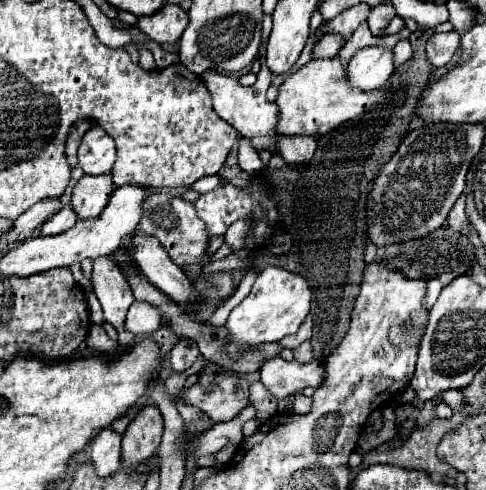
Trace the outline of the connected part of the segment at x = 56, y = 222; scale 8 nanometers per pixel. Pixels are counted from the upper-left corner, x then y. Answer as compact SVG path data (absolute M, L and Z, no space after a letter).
M63 206L63 210L59 210L57 216L53 216L49 222L45 222L41 226L41 236L63 234L71 226L75 226L75 222L77 222L77 218L71 214L71 206Z

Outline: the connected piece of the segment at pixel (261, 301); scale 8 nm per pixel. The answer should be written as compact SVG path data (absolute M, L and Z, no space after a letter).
M269 266L265 268L249 296L231 310L229 320L227 320L227 330L231 334L231 344L227 346L229 356L235 360L241 354L241 344L257 344L257 342L277 342L287 334L295 334L301 326L301 322L307 318L311 312L311 302L313 302L313 290L301 274L293 274L289 270Z

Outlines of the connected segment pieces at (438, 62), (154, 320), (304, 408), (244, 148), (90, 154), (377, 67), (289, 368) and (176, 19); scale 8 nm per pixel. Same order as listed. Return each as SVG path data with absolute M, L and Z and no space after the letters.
M457 32L433 34L427 40L427 60L433 64L433 68L441 68L451 62L457 48L459 48L459 34Z
M135 300L127 312L125 318L125 330L133 332L137 336L143 334L153 334L155 330L161 328L161 314L149 302L139 302Z
M297 394L295 400L293 400L293 410L299 412L299 414L311 412L311 406L313 406L313 400L307 398L307 396L303 396L303 394Z
M247 138L239 140L237 158L239 158L241 170L245 170L249 174L257 174L261 170L261 158L259 158L259 154L255 152L255 148L251 146L251 142Z
M93 126L85 132L81 146L79 146L79 166L85 174L105 174L111 172L115 164L115 144L111 136Z
M361 48L347 64L347 82L359 90L381 88L393 72L393 54L383 48Z
M279 356L263 360L259 368L261 382L267 386L267 390L277 398L283 400L291 394L301 392L305 386L317 388L323 378L323 366L321 360L313 360L311 364L299 364L295 360L287 362Z
M167 4L151 16L139 16L137 28L143 30L151 40L159 44L165 44L165 42L173 44L181 38L187 22L189 22L187 12L181 6Z

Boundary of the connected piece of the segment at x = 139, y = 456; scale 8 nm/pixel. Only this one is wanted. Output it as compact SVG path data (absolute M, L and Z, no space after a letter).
M153 404L143 406L123 434L121 460L125 464L139 464L151 458L161 444L161 434L163 434L163 418L159 408Z

